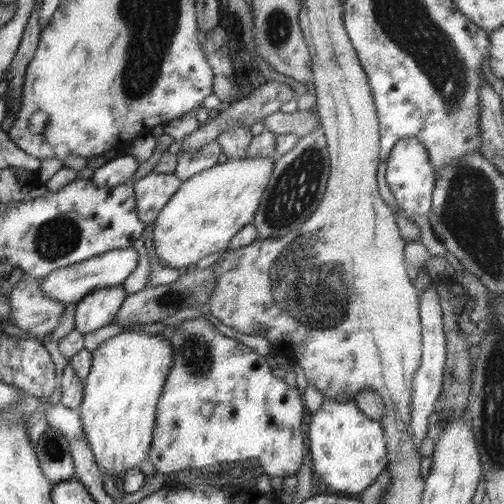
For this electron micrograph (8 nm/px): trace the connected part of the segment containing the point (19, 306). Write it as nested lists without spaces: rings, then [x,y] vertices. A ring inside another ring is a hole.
[[[23,274],[22,281],[12,288],[11,301],[11,323],[18,326],[20,330],[24,330],[30,334],[43,337],[50,335],[54,328],[58,326],[58,322],[64,314],[65,304],[56,301],[43,294],[41,290],[41,280]]]

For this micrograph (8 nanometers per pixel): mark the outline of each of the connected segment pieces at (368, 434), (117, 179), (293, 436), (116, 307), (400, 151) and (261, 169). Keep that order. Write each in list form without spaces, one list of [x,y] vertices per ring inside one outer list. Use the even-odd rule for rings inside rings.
[[[325,398],[322,401],[322,407],[310,415],[306,429],[308,430],[308,440],[310,440],[310,456],[312,456],[315,478],[322,485],[330,486],[334,492],[341,492],[345,495],[362,494],[375,483],[375,480],[387,468],[387,456],[390,454],[390,450],[386,445],[386,431],[383,428],[383,423],[365,414],[354,400],[337,401]]]
[[[132,155],[120,156],[110,159],[104,165],[94,169],[90,179],[100,187],[130,183],[138,166],[140,166],[140,161],[136,157]]]
[[[190,319],[180,322],[180,327],[174,332],[172,338],[169,339],[171,346],[175,349],[175,360],[172,364],[171,374],[167,376],[167,382],[164,384],[163,395],[159,398],[158,414],[156,414],[154,440],[150,454],[147,459],[154,464],[157,472],[164,472],[168,476],[182,476],[187,474],[192,468],[204,469],[210,472],[227,472],[227,470],[236,464],[236,462],[244,462],[244,460],[252,460],[261,466],[265,474],[279,477],[290,477],[298,474],[300,466],[302,466],[302,458],[304,458],[304,442],[302,442],[302,434],[300,434],[300,424],[302,424],[302,400],[300,400],[300,392],[296,387],[290,388],[282,378],[276,378],[272,374],[272,368],[268,366],[264,356],[256,354],[252,348],[248,348],[242,342],[236,342],[232,338],[228,338],[218,332],[210,322],[206,319]]]
[[[119,285],[102,288],[86,298],[80,299],[76,306],[76,312],[74,312],[74,329],[86,335],[102,326],[108,326],[119,314],[120,307],[123,306],[127,296],[126,290]]]
[[[416,138],[402,139],[385,162],[387,164],[386,180],[398,207],[404,210],[406,215],[427,214],[434,204],[435,183],[438,182],[427,148]]]
[[[276,157],[228,159],[182,181],[153,228],[155,252],[171,268],[191,269],[198,260],[230,248],[231,240],[253,222]]]

